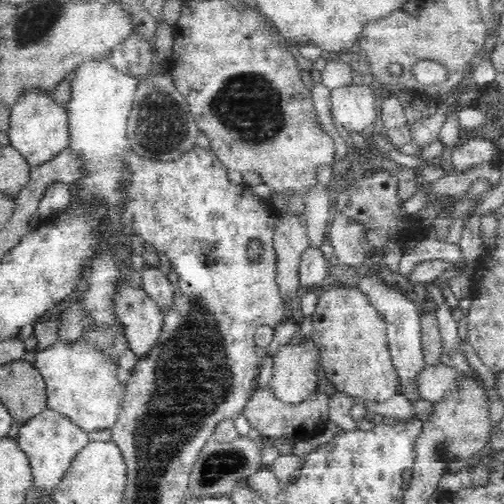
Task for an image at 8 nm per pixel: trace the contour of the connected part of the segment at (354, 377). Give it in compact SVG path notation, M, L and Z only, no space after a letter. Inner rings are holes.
M342 285L326 287L325 292L318 296L312 314L313 330L310 337L324 345L322 350L322 367L325 376L334 384L337 392L356 395L370 401L385 401L399 392L396 379L397 372L389 349L389 342L385 333L385 324L378 311L370 306L364 295L355 288Z

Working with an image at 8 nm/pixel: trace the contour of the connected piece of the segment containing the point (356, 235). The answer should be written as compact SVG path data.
M335 210L334 216L330 218L327 237L341 262L354 266L364 262L366 256L361 247L363 234L364 231L354 219L342 211Z

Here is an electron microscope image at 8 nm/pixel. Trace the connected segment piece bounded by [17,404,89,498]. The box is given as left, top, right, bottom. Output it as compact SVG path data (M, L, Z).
M47 404L39 413L28 417L28 420L20 425L17 442L31 461L33 483L47 488L47 498L50 496L52 488L56 488L56 484L70 468L76 454L84 448L84 445L88 444L88 433L87 430L75 424L70 417L48 407Z

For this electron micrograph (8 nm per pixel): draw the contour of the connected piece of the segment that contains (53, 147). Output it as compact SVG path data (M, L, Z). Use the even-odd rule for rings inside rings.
M24 86L18 98L9 106L9 142L24 152L32 166L53 157L56 151L61 151L70 143L70 109L64 101L56 100L53 94L54 90L47 90L43 86Z

